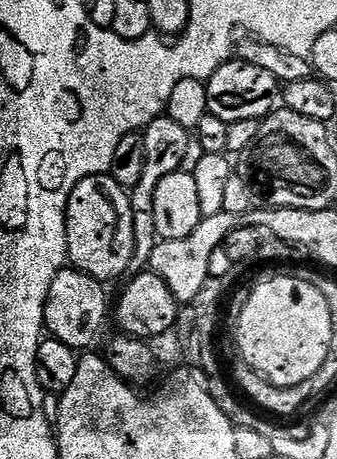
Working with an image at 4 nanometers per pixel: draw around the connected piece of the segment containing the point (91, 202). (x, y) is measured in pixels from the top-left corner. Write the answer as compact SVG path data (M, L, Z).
M85 178L71 192L69 206L65 209L65 231L67 232L67 244L69 245L68 261L73 262L78 271L83 274L92 274L98 280L113 280L118 277L117 268L113 270L113 264L117 264L117 252L115 244L121 232L121 206L101 206L97 198L91 198L95 192L101 196L103 182L92 182Z

